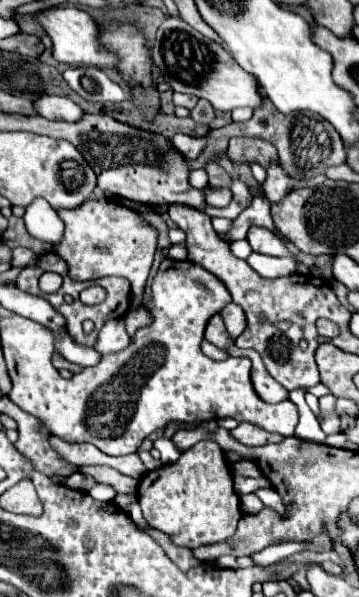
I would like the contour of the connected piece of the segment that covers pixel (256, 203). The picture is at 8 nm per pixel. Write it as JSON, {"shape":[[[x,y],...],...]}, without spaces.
{"shape":[[[255,197],[251,207],[247,207],[235,221],[233,221],[233,227],[227,235],[227,241],[237,241],[237,239],[245,239],[247,237],[247,231],[251,225],[261,225],[261,227],[267,227],[267,229],[275,229],[273,221],[271,221],[271,215],[269,215],[269,201],[267,199],[261,199],[261,197]]]}

